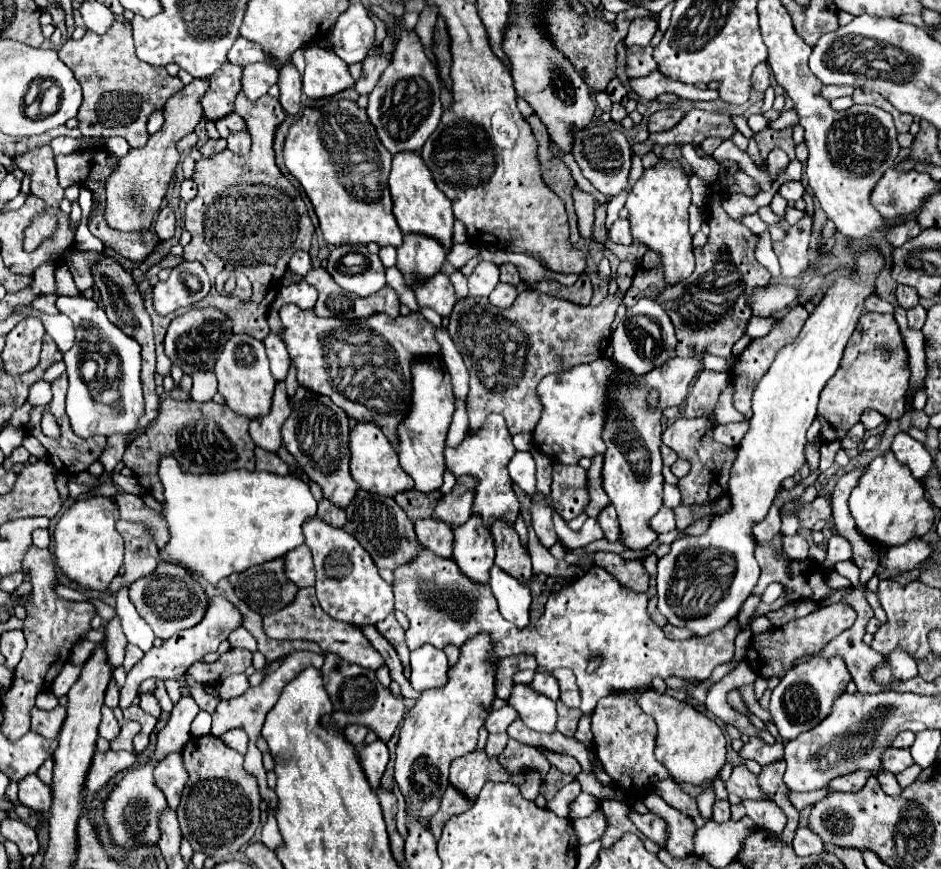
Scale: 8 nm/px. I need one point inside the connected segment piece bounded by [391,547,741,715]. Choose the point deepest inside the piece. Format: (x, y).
(594, 614)

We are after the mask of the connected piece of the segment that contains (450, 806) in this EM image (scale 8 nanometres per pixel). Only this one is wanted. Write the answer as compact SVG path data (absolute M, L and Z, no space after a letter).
M449 785L449 789L447 789L447 791L443 793L443 797L441 797L441 807L439 807L439 811L433 815L431 825L429 825L433 837L439 839L443 825L445 825L451 817L455 817L455 815L459 815L459 813L465 813L471 805L473 805L471 801L467 801L457 789L453 789L453 787Z

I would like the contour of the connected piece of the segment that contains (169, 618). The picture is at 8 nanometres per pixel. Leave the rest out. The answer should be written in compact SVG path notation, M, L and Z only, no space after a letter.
M159 563L151 575L135 581L133 587L129 587L129 599L159 639L169 639L177 631L197 625L207 609L207 595L201 585L189 575L187 569L171 563Z

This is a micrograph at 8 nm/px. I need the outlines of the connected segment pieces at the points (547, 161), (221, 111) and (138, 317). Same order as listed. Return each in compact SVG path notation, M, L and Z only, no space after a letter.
M533 113L531 117L527 117L527 123L531 125L533 129L533 135L539 143L539 149L537 149L537 161L541 165L541 177L543 181L547 183L547 187L551 191L555 191L565 207L567 207L567 215L569 215L569 227L571 227L571 237L569 237L569 243L577 243L579 241L579 231L577 231L577 215L575 215L575 209L573 209L573 197L571 197L571 191L575 189L575 179L571 177L571 171L569 167L565 167L565 163L561 163L559 159L555 159L551 153L549 153L549 133L543 125L543 121Z
M225 61L217 73L209 79L209 91L201 97L201 107L205 117L217 121L233 111L235 95L241 89L241 67Z
M103 259L99 265L95 265L93 277L95 277L95 285L101 291L103 309L107 313L109 321L141 345L141 359L143 359L141 383L143 383L143 397L145 397L145 417L139 421L139 427L147 427L157 417L157 409L159 409L159 395L155 393L155 381L153 381L153 377L155 377L155 341L153 341L151 319L143 307L143 297L141 297L137 285L133 283L131 275L115 259Z

